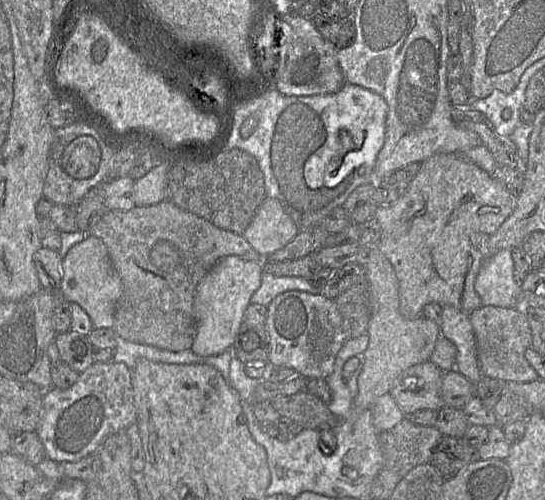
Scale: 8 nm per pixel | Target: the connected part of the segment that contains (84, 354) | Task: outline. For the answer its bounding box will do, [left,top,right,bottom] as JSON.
[55,330,95,374]

